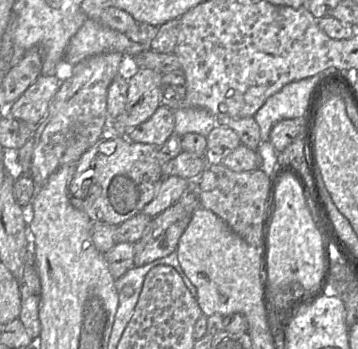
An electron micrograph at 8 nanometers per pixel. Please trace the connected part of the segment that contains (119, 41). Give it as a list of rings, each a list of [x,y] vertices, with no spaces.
[[[87,19],[71,37],[63,62],[74,66],[97,54],[120,52],[134,56],[146,50],[150,50],[150,44],[134,42],[124,33],[108,28],[97,20]]]

